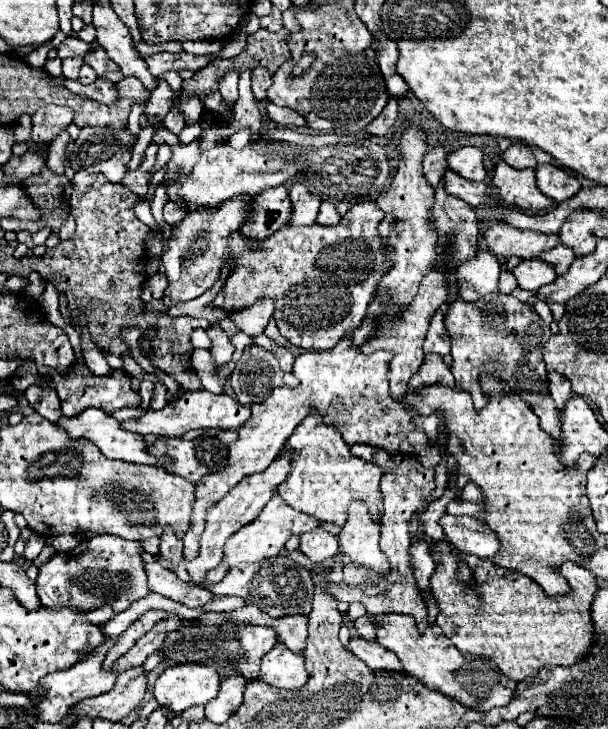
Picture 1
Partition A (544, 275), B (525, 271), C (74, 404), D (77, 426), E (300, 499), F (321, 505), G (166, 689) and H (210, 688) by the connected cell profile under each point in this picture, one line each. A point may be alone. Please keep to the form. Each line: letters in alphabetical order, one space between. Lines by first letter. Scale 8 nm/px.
A B
C
D
E F
G H

